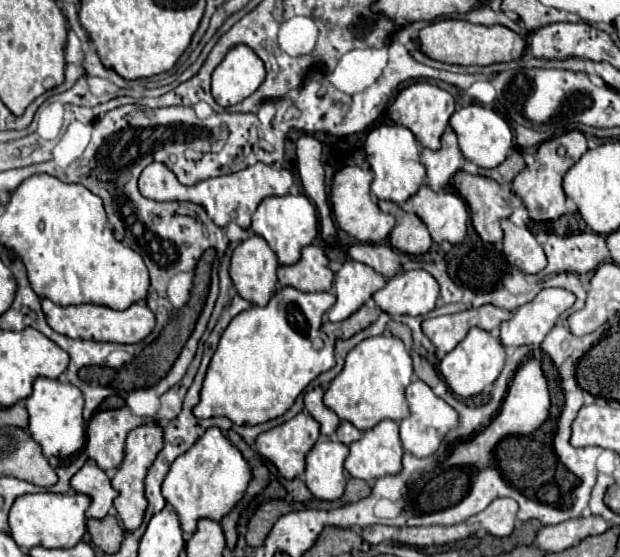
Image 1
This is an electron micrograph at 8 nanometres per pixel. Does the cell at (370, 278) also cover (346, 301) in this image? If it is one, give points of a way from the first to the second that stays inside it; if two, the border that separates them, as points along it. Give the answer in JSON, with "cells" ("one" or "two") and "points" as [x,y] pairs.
{"cells":"one","points":[[348,288]]}

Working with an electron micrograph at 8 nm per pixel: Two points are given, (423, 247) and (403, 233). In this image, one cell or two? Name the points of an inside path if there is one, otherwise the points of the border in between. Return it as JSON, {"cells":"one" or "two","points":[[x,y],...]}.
{"cells":"one","points":[[416,233]]}

